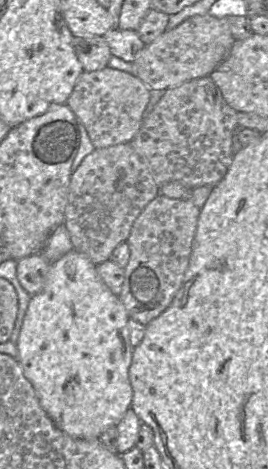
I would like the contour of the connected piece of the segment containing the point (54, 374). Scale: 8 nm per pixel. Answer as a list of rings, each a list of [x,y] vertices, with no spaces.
[[[73,249],[58,260],[50,263],[45,286],[40,293],[31,296],[28,309],[24,316],[19,338],[16,343],[18,351],[17,360],[20,363],[25,378],[30,381],[36,391],[41,407],[53,423],[66,434],[75,438],[96,439],[108,427],[116,426],[131,407],[133,390],[129,379],[129,367],[132,361],[134,347],[132,347],[129,339],[128,321],[129,315],[119,296],[113,294],[103,282],[98,274],[97,265],[87,255]]]

